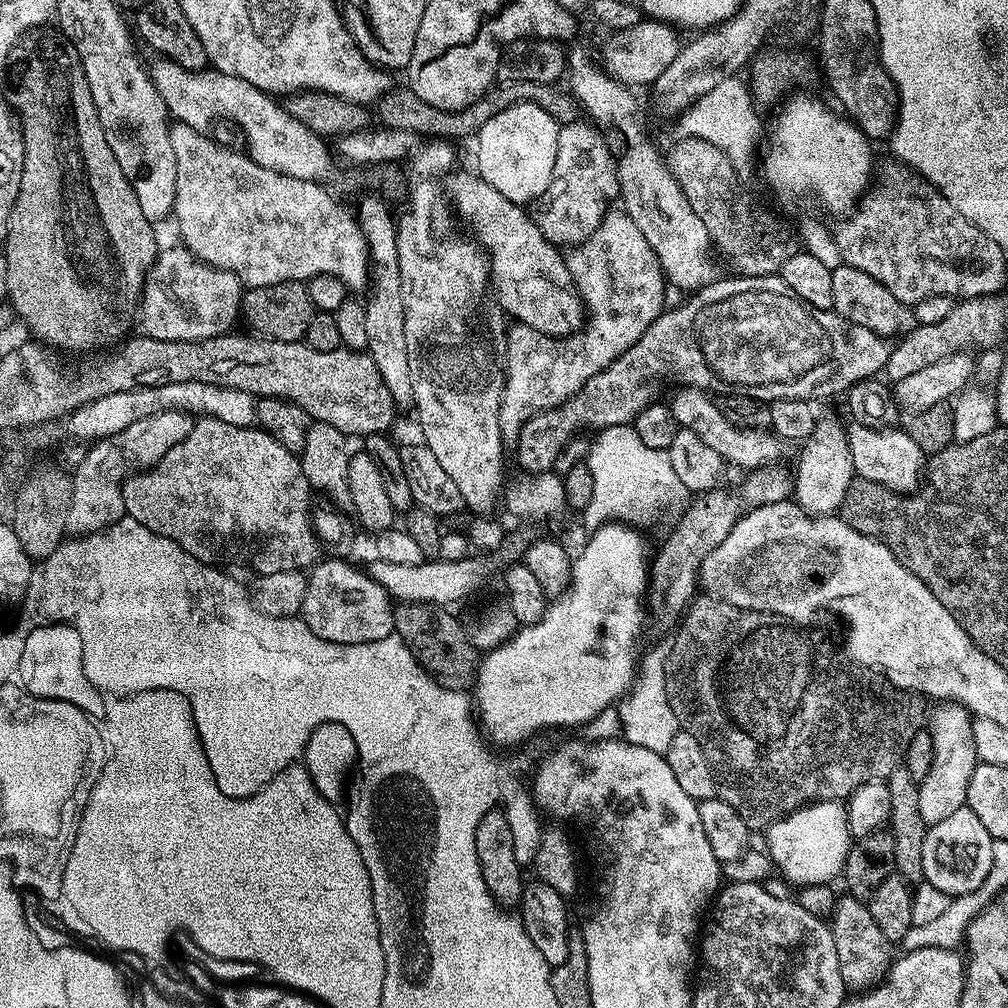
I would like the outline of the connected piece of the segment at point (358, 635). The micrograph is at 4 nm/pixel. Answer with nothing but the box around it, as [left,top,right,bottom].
[299,558,394,644]

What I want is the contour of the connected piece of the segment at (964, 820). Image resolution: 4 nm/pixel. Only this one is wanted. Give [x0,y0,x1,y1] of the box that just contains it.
[922,807,994,897]

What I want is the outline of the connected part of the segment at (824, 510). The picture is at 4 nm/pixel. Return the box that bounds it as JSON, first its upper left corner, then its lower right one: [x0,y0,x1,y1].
[794,419,854,516]

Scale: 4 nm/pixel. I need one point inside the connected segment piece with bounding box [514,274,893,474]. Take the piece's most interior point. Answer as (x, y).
(751, 334)

